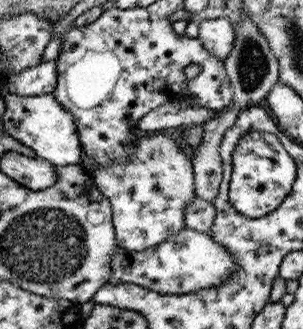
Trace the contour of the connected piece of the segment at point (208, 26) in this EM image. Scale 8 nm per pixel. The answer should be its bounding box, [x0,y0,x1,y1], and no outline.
[198,16,236,62]

